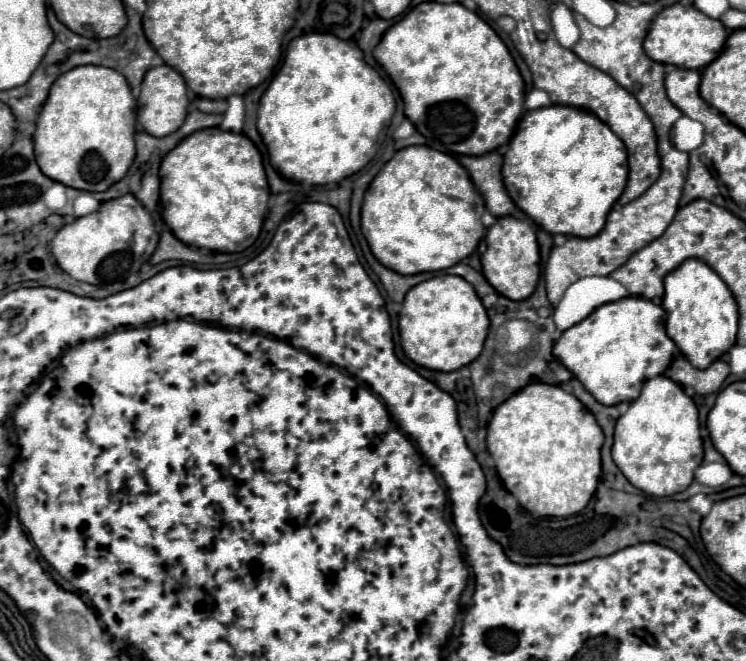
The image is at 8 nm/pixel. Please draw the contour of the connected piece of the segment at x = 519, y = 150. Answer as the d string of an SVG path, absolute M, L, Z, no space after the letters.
M547 106L527 110L515 136L509 142L509 150L503 160L503 182L513 202L539 226L551 234L589 238L601 232L607 212L621 196L627 182L627 152L625 144L601 122L595 114L571 106Z

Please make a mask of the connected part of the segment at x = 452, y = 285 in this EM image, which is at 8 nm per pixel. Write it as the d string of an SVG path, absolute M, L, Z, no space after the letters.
M435 276L413 286L403 300L399 314L401 346L419 366L451 372L471 364L483 350L489 318L473 286L461 276Z

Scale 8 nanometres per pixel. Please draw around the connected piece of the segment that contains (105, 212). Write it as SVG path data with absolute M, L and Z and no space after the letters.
M125 194L103 202L97 212L61 226L51 240L51 254L55 256L59 268L71 278L87 284L107 284L115 280L121 282L137 274L155 252L157 242L159 234L155 232L151 214L133 194Z

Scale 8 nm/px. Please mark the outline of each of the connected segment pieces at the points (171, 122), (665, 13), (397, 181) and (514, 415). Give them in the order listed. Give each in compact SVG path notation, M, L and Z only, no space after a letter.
M167 64L151 68L143 78L141 96L139 96L141 108L137 108L137 120L143 124L145 132L149 132L151 136L157 136L157 138L169 136L171 132L175 132L187 116L187 96L185 96L185 92L187 92L185 80L175 68L169 68Z
M679 2L679 4L673 4L673 6L661 10L655 16L655 20L649 28L649 34L645 38L645 52L649 58L653 58L661 64L703 70L721 54L725 38L727 38L727 30L719 20L705 16L691 4Z
M407 146L399 150L375 176L361 208L361 230L367 238L375 258L401 274L437 272L455 266L467 258L485 234L481 216L485 212L485 200L473 186L467 170L449 154L433 150L429 146Z
M543 382L527 384L511 398L507 398L493 412L487 432L487 450L505 488L519 500L523 508L529 508L541 516L557 518L577 514L589 504L601 476L601 444L603 432L595 416L571 392L565 392L561 386Z

